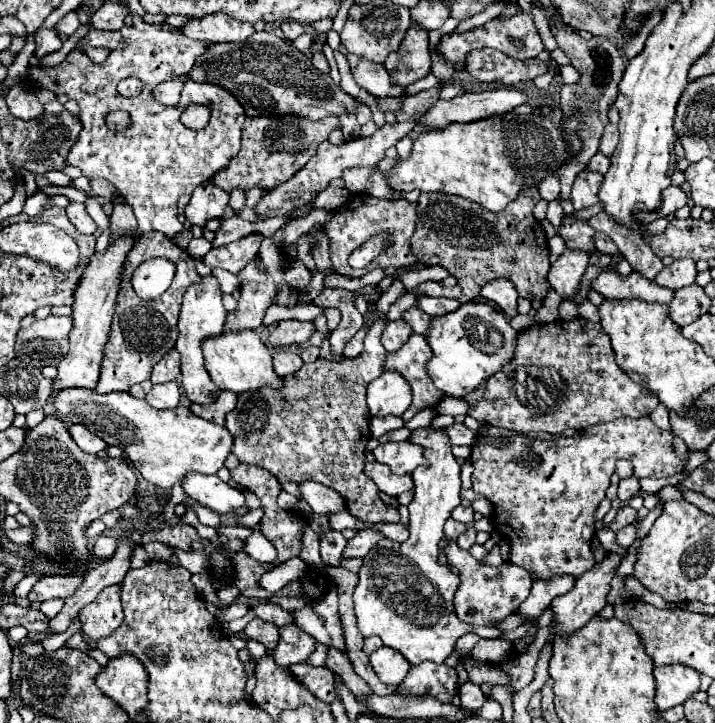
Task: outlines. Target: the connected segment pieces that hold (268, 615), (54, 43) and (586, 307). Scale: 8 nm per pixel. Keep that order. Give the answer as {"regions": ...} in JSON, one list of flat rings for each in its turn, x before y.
{"regions":[[[266,601,266,603,258,603,256,607,252,607,252,611,256,613,256,617,260,617,260,619,264,619,264,621,270,621,270,623,274,623,274,625,278,625,278,627,294,623,292,611,282,609,280,605,274,605,274,603,268,603,268,601]],[[54,29,36,31,36,57,58,51,60,47,62,47,62,39,58,37,58,33]],[[584,301,582,305,578,305,578,313,580,317,588,319,588,321,594,321,594,323,600,323,600,315,598,315,598,307,592,305,590,301]]]}

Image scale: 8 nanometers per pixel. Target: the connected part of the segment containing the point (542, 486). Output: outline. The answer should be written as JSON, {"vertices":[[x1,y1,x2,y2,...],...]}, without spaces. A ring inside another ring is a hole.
{"vertices":[[620,417,608,423,598,423,592,427,592,435,580,431,572,437,560,439,530,439,526,435,500,435,500,437,476,437,470,445,470,463,474,465,472,489,484,495,494,505,492,525,498,529,512,545,510,561,534,573,538,579,550,579,556,573,572,573,580,577,584,571,594,567,594,553,590,549,590,539,594,535,594,511,604,499,610,487,610,477,614,473,614,463,627,459,633,465,633,475,638,479,649,477,672,477,680,473,686,461,680,461,672,451,672,435,658,429,650,417],[506,441,506,447,496,443]]}

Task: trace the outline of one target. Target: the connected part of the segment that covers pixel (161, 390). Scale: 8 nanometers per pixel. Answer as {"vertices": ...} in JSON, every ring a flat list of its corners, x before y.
{"vertices":[[164,383,164,385,154,385,152,391,144,397,154,409,174,409,180,403,180,389,178,383]]}

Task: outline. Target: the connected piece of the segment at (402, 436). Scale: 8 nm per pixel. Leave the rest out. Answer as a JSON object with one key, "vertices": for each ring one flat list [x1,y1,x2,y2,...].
{"vertices":[[402,427,402,429,396,429,396,431,384,433,378,441,380,441,380,443,384,443,384,441,406,441,410,435,412,435,412,431,410,431,408,427]]}

